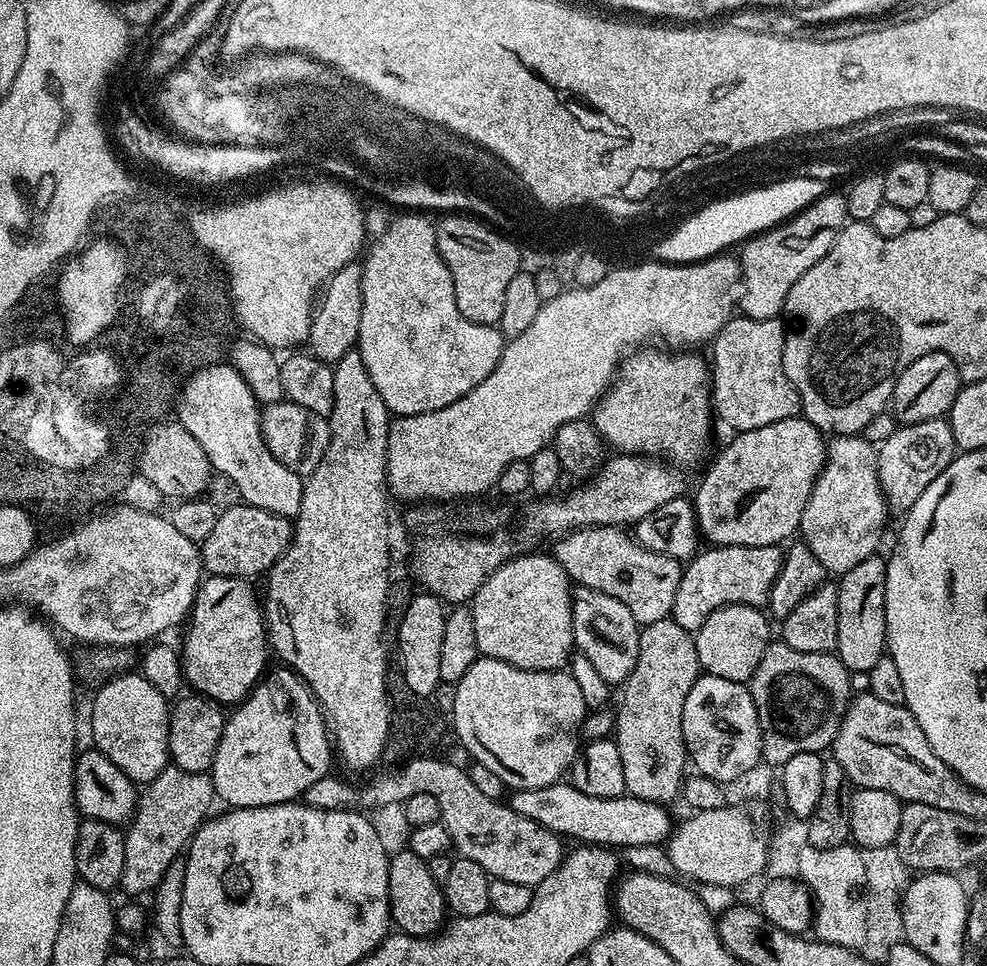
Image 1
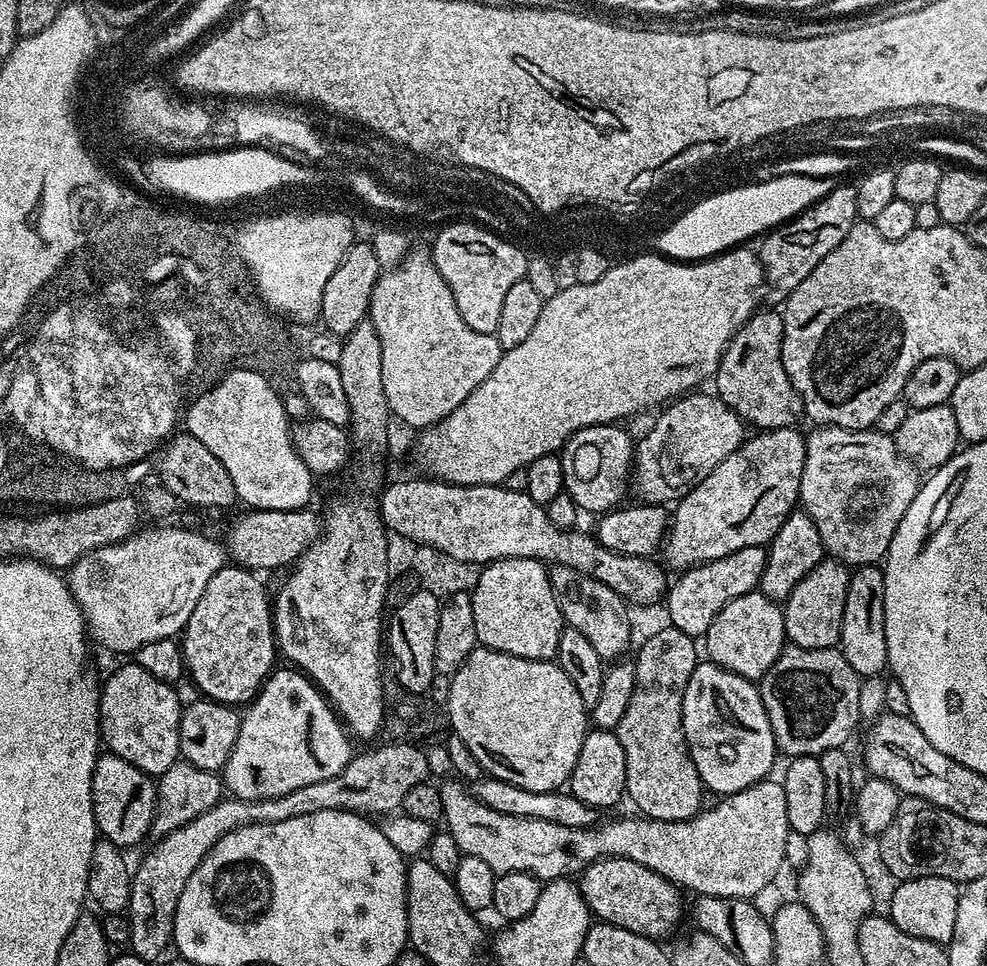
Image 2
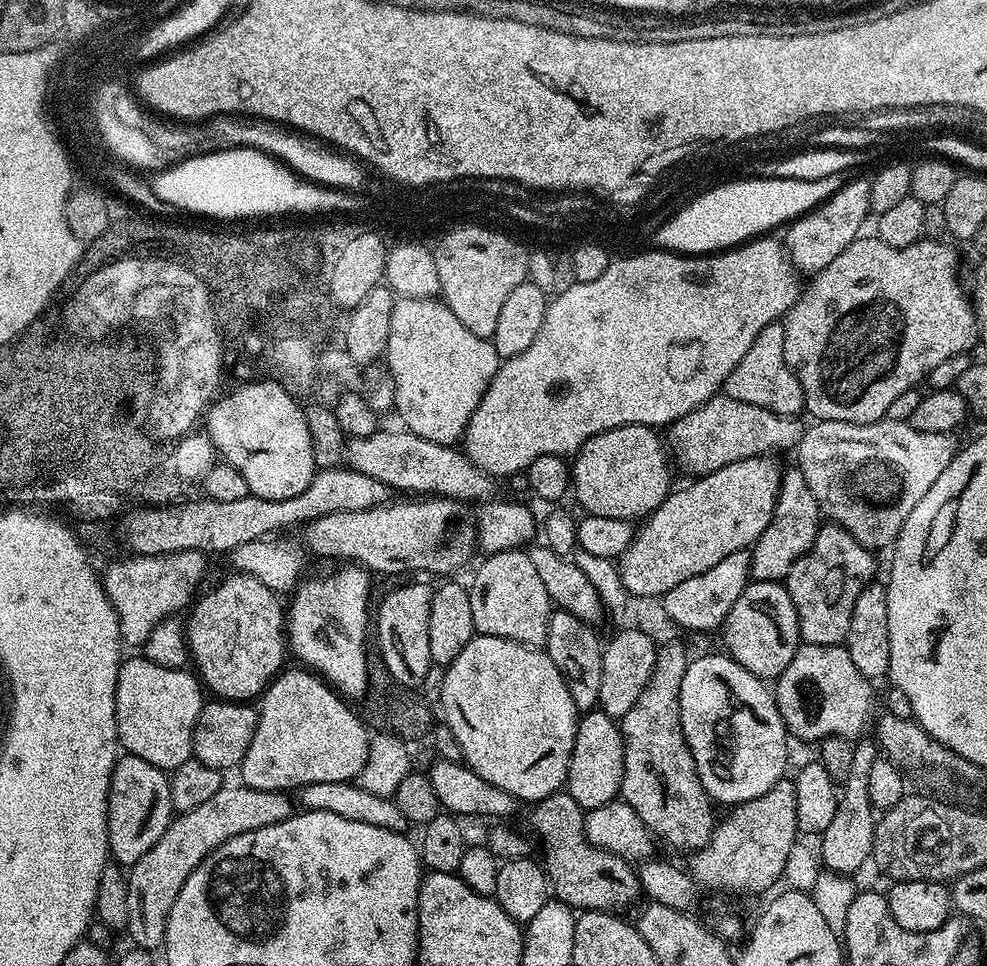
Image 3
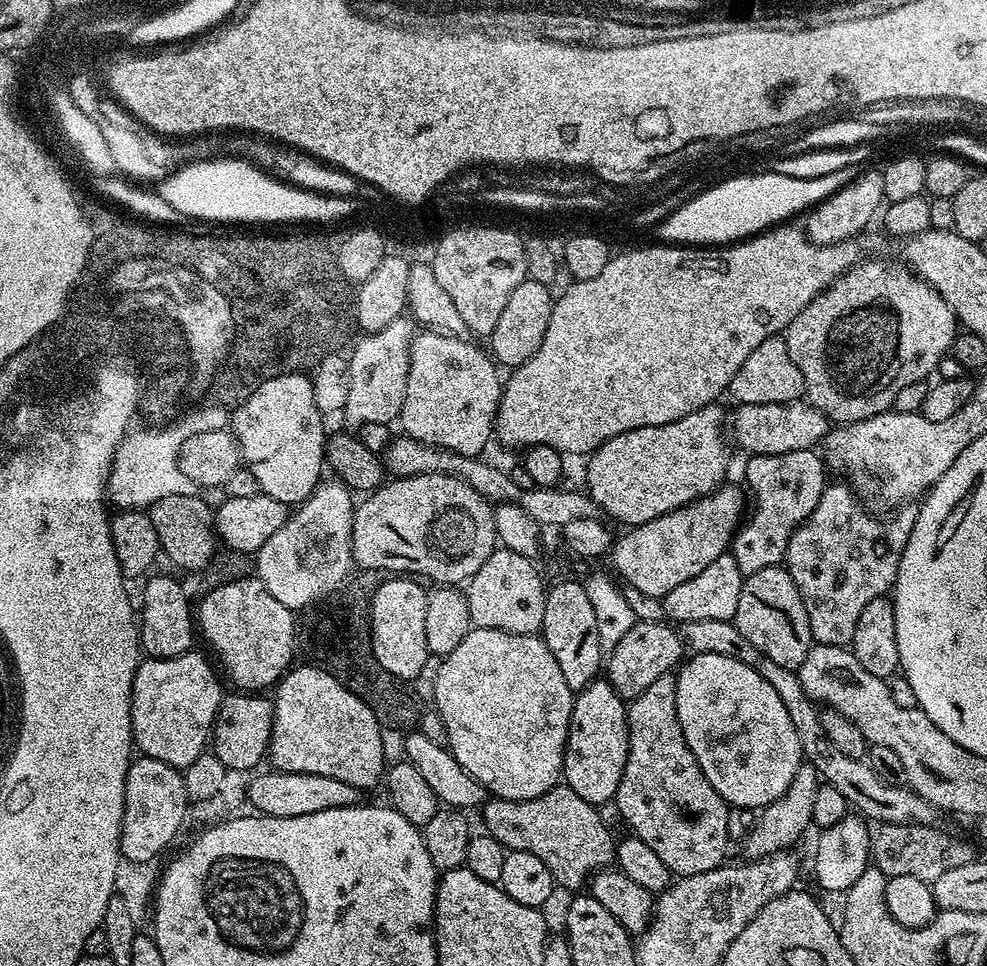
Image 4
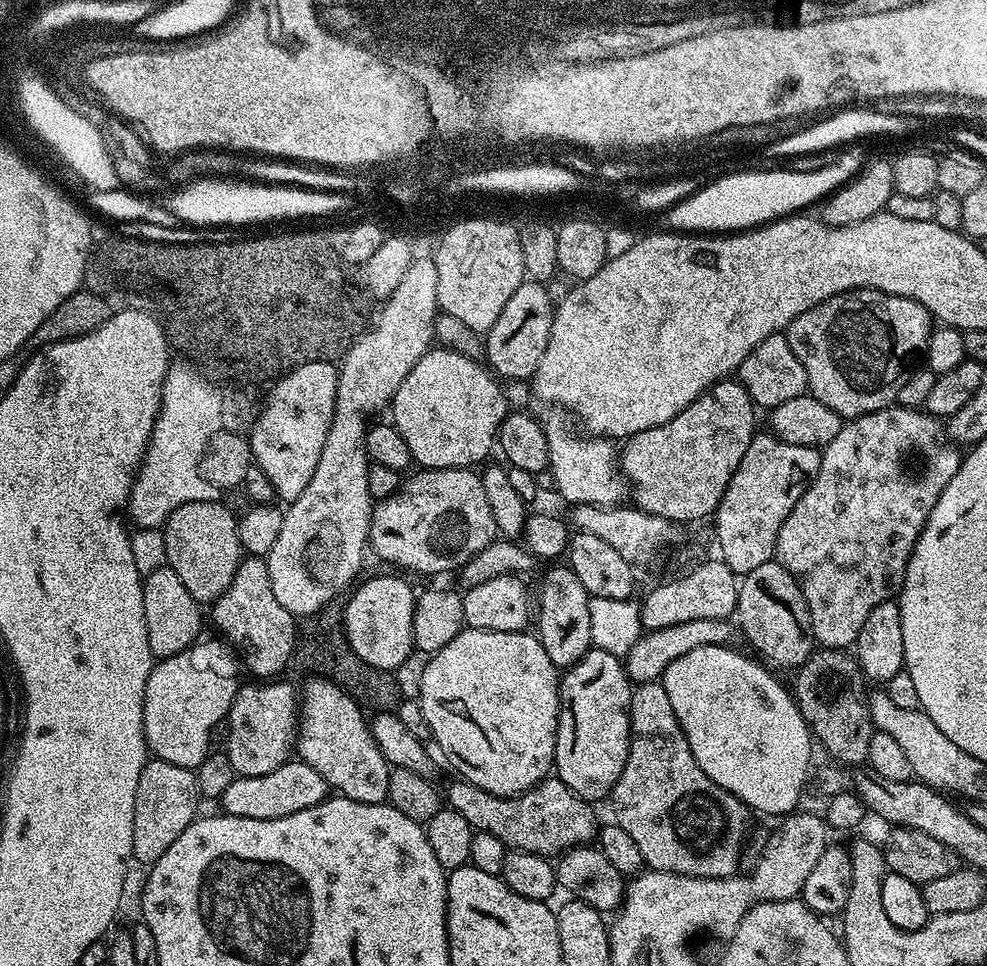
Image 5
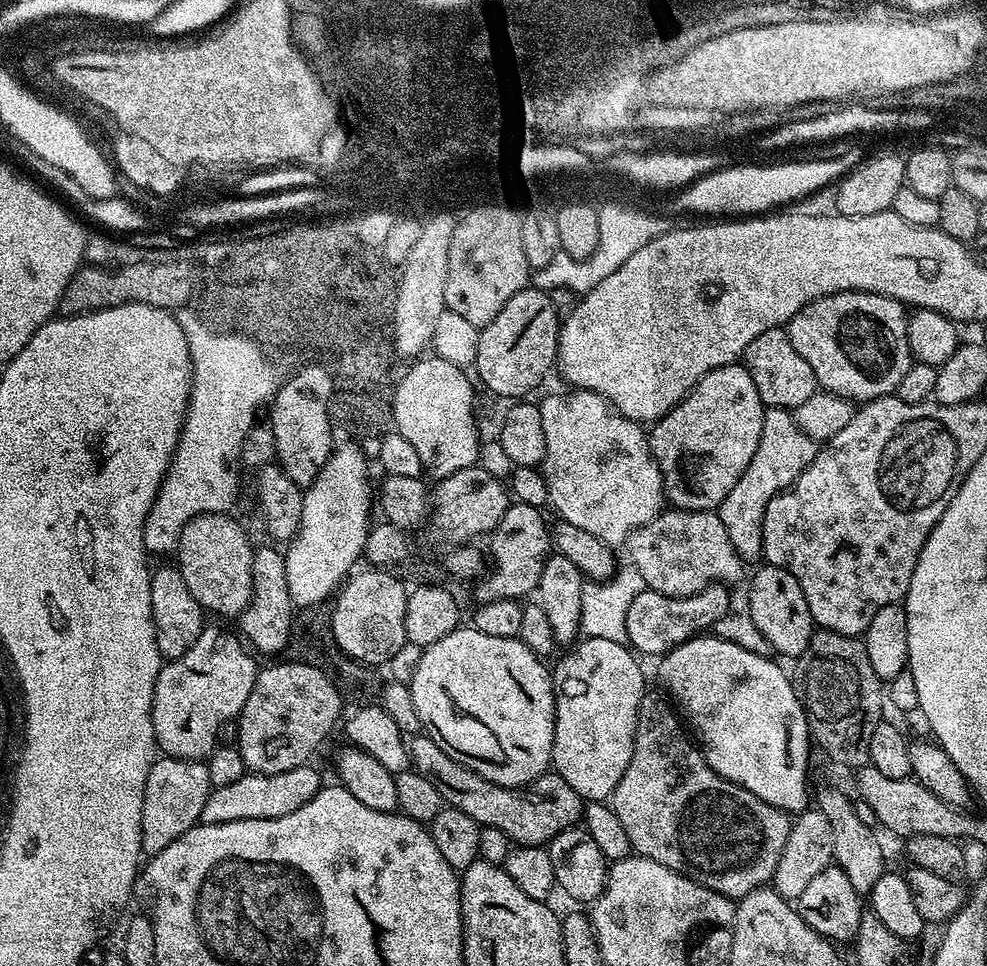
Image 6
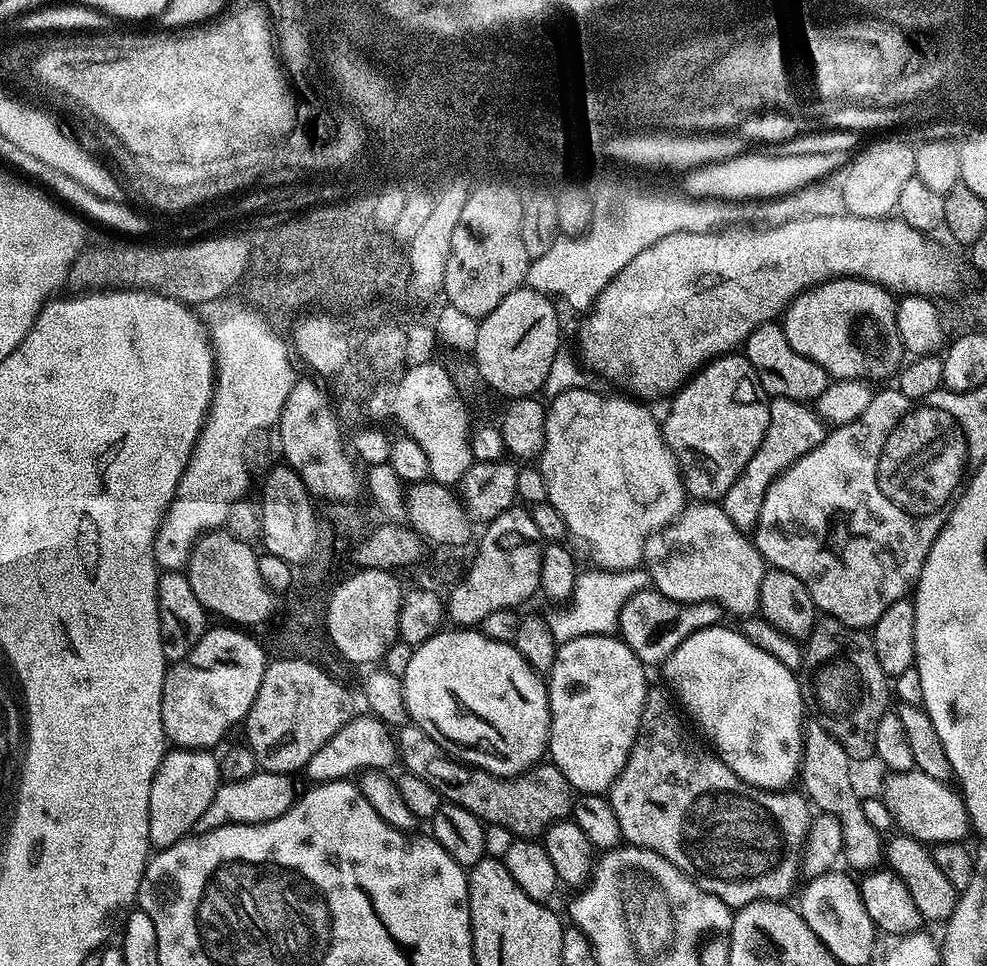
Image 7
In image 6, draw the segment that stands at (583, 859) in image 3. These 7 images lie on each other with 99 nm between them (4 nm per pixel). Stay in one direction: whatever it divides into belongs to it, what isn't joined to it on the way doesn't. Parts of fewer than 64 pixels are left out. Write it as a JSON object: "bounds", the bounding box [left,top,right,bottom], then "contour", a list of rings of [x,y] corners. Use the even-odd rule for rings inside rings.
{"bounds":[407,734,585,848],"contour":[[[416,734],[407,741],[408,758],[411,767],[422,778],[430,778],[438,794],[442,794],[445,805],[462,810],[462,814],[470,814],[474,822],[481,828],[495,826],[502,830],[506,838],[512,840],[513,845],[534,846],[535,848],[547,845],[548,841],[567,828],[577,827],[584,815],[585,801],[567,784],[555,770],[549,770],[529,784],[521,788],[507,788],[498,786],[454,762],[427,734]]]}

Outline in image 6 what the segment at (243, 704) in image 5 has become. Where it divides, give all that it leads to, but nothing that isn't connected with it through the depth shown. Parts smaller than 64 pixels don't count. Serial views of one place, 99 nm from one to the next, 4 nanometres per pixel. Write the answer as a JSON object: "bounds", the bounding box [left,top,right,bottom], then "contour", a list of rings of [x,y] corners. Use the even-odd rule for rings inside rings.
{"bounds":[235,662,342,774],"contour":[[[295,662],[283,663],[272,664],[269,668],[261,667],[257,671],[250,698],[246,698],[246,706],[242,706],[235,725],[235,743],[244,759],[245,769],[252,774],[282,774],[282,770],[294,770],[309,763],[313,759],[311,756],[319,750],[320,743],[331,734],[340,716],[342,693],[332,685],[330,678],[326,678],[326,674],[322,674],[322,670],[314,670],[314,666]]]}

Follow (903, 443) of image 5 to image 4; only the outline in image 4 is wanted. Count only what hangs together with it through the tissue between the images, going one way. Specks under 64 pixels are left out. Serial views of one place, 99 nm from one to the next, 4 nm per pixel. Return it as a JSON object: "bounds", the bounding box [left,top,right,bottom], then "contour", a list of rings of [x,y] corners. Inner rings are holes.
{"bounds":[784,483,917,646],"contour":[[[829,483],[825,487],[810,518],[806,518],[798,530],[794,530],[784,555],[784,564],[790,578],[794,578],[798,594],[802,594],[802,606],[806,606],[806,618],[810,618],[813,641],[830,646],[851,645],[854,626],[858,626],[858,617],[862,615],[863,608],[869,602],[874,602],[874,598],[888,596],[893,591],[900,555],[902,550],[906,550],[906,542],[910,538],[910,530],[914,530],[917,513],[915,507],[901,506],[891,514],[873,514],[847,483],[839,483]]]}

